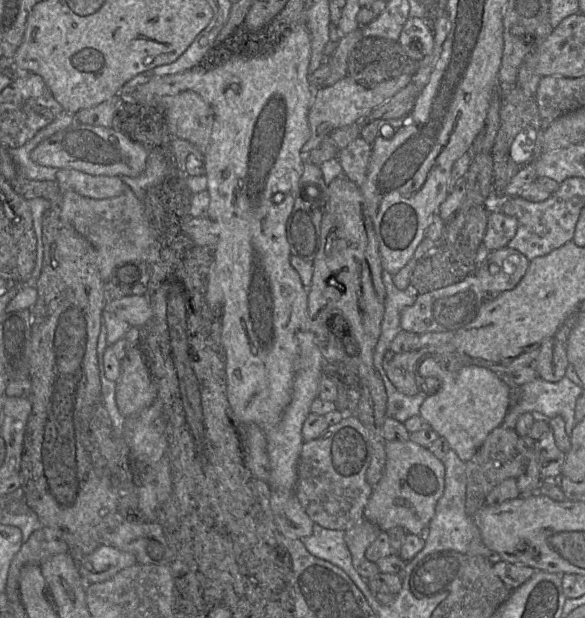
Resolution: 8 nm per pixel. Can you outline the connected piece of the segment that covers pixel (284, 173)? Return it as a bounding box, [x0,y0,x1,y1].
[135,21,315,433]

